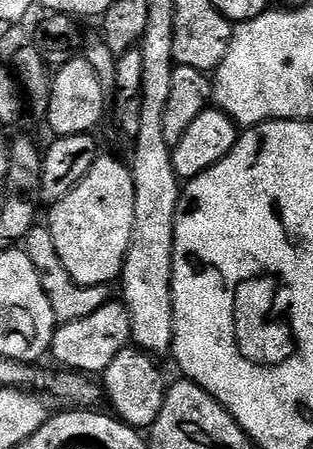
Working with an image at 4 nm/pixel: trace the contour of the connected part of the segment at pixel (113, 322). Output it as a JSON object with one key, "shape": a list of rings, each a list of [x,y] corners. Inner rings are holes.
{"shape":[[[110,299],[103,307],[99,307],[99,311],[95,311],[95,315],[87,315],[87,319],[58,324],[53,330],[51,357],[66,370],[101,375],[107,367],[111,367],[111,359],[115,359],[119,351],[130,348],[132,340],[131,315],[124,300]]]}

